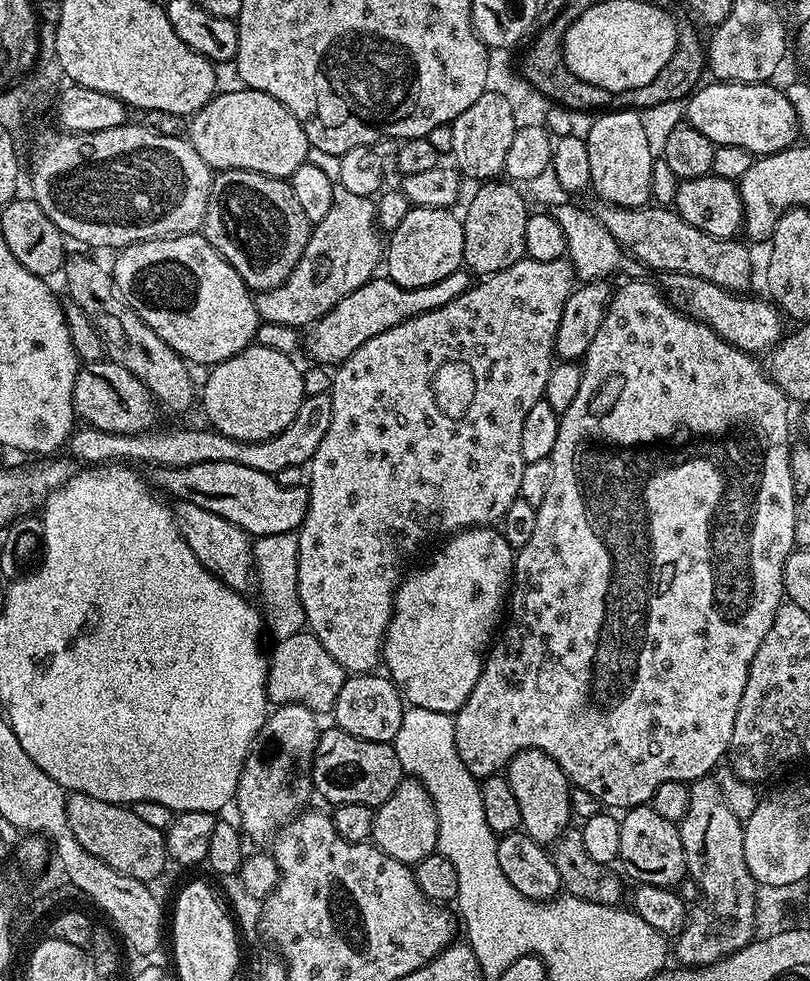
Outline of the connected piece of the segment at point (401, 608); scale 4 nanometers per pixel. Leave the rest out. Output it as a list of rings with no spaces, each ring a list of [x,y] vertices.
[[[496,526],[466,528],[449,535],[443,544],[444,549],[425,568],[409,576],[407,573],[396,588],[396,597],[392,600],[392,621],[384,635],[382,664],[385,669],[388,667],[387,675],[411,707],[454,714],[466,698],[470,698],[470,690],[474,690],[480,671],[484,669],[486,653],[497,631],[500,607],[503,604],[505,607],[510,592],[514,550]]]

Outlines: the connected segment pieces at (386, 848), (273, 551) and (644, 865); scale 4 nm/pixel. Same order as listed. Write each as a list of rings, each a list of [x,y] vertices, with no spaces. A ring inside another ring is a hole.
[[[415,778],[401,780],[398,790],[386,798],[379,808],[375,809],[376,817],[372,827],[371,843],[381,848],[390,858],[398,858],[398,862],[415,866],[422,858],[436,851],[438,842],[438,814],[436,804],[424,785]]]
[[[296,532],[261,536],[254,544],[254,580],[260,584],[260,596],[268,607],[272,619],[272,632],[276,640],[285,640],[305,631],[306,621],[298,594],[298,535]]]
[[[648,804],[627,809],[619,817],[619,822],[622,834],[619,863],[624,864],[623,871],[628,871],[633,881],[641,884],[675,889],[685,879],[688,870],[679,827],[662,818],[662,814],[655,812]]]

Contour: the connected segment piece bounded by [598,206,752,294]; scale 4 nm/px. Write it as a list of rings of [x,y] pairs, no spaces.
[[[604,206],[598,215],[606,230],[614,234],[620,247],[633,261],[639,262],[645,269],[657,268],[657,273],[681,272],[691,276],[701,276],[729,292],[744,294],[749,291],[748,283],[752,280],[752,256],[748,253],[747,243],[739,244],[739,239],[714,238],[714,234],[706,234],[706,230],[698,230],[698,226],[690,226],[679,214],[668,206],[645,206],[642,208],[617,208]]]

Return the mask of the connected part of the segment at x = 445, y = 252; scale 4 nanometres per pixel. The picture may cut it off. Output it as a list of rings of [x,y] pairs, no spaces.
[[[409,207],[406,218],[391,229],[386,240],[387,279],[403,288],[430,286],[464,263],[464,222],[455,211],[447,208]]]

